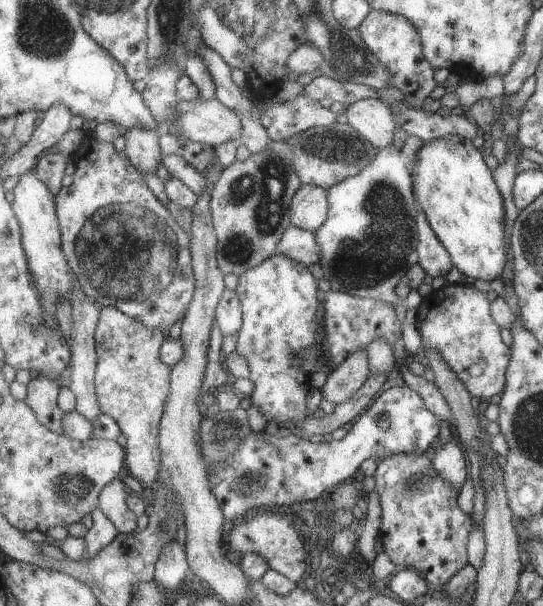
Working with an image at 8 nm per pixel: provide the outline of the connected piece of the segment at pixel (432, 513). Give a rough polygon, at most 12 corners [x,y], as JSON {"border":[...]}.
{"border":[[426,453],[381,459],[378,538],[440,588],[472,519]]}

